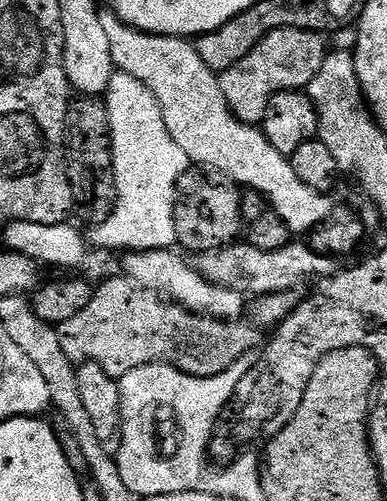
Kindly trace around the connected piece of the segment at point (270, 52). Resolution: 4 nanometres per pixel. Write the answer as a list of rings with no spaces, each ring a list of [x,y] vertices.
[[[303,28],[272,30],[272,34],[265,36],[251,50],[248,58],[240,58],[232,70],[221,73],[218,76],[220,90],[224,90],[224,98],[232,114],[236,114],[240,122],[258,126],[275,94],[309,89],[312,78],[316,78],[320,66],[324,66],[328,51],[328,45],[322,38],[322,32],[309,32]]]

